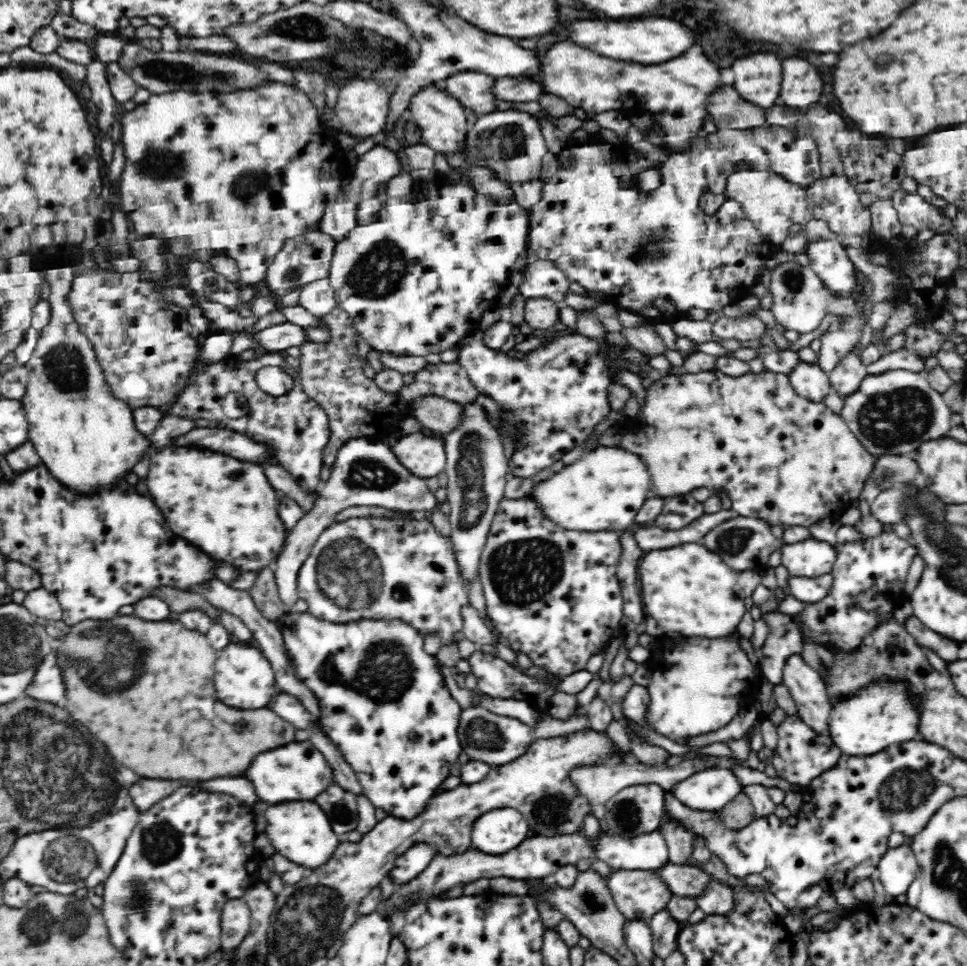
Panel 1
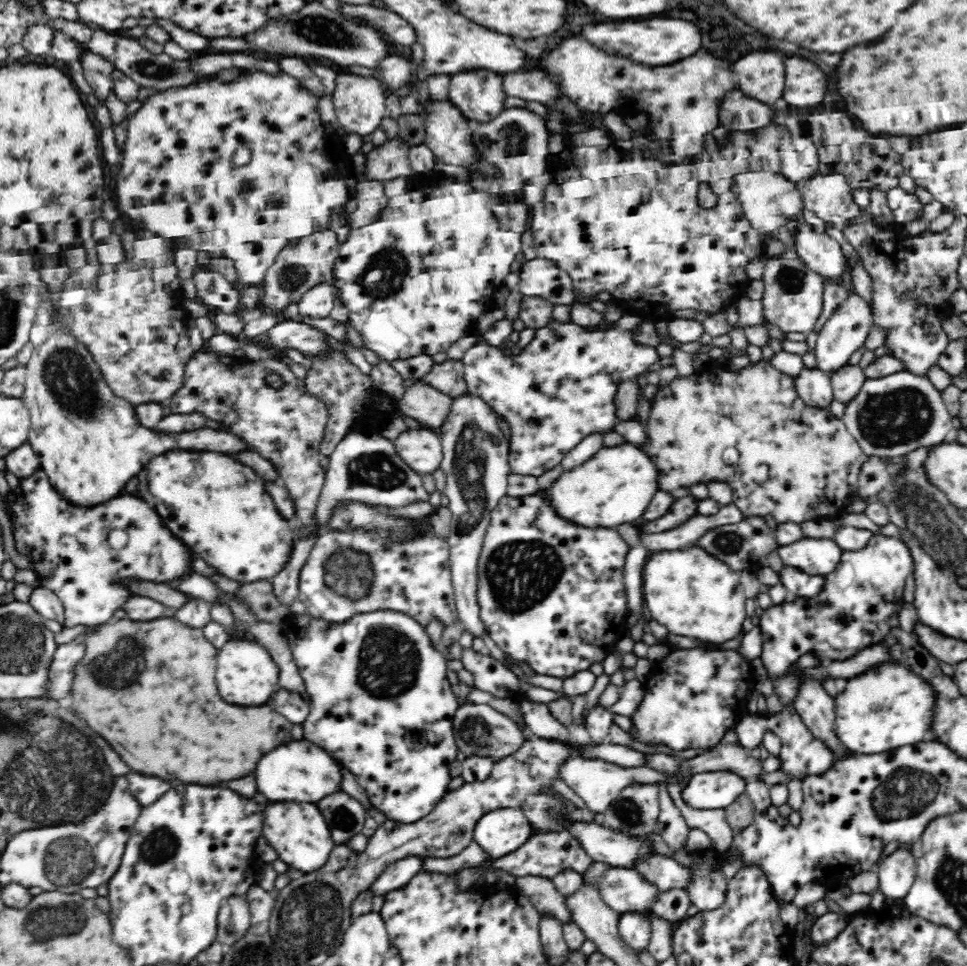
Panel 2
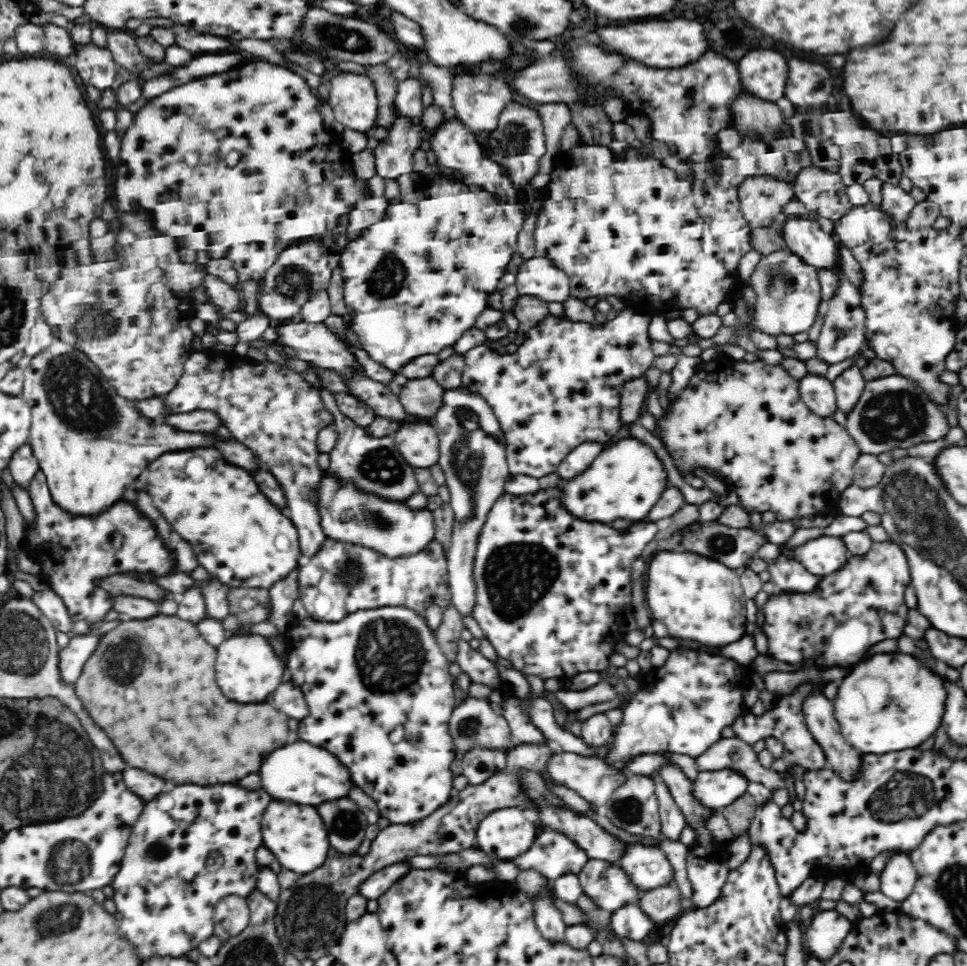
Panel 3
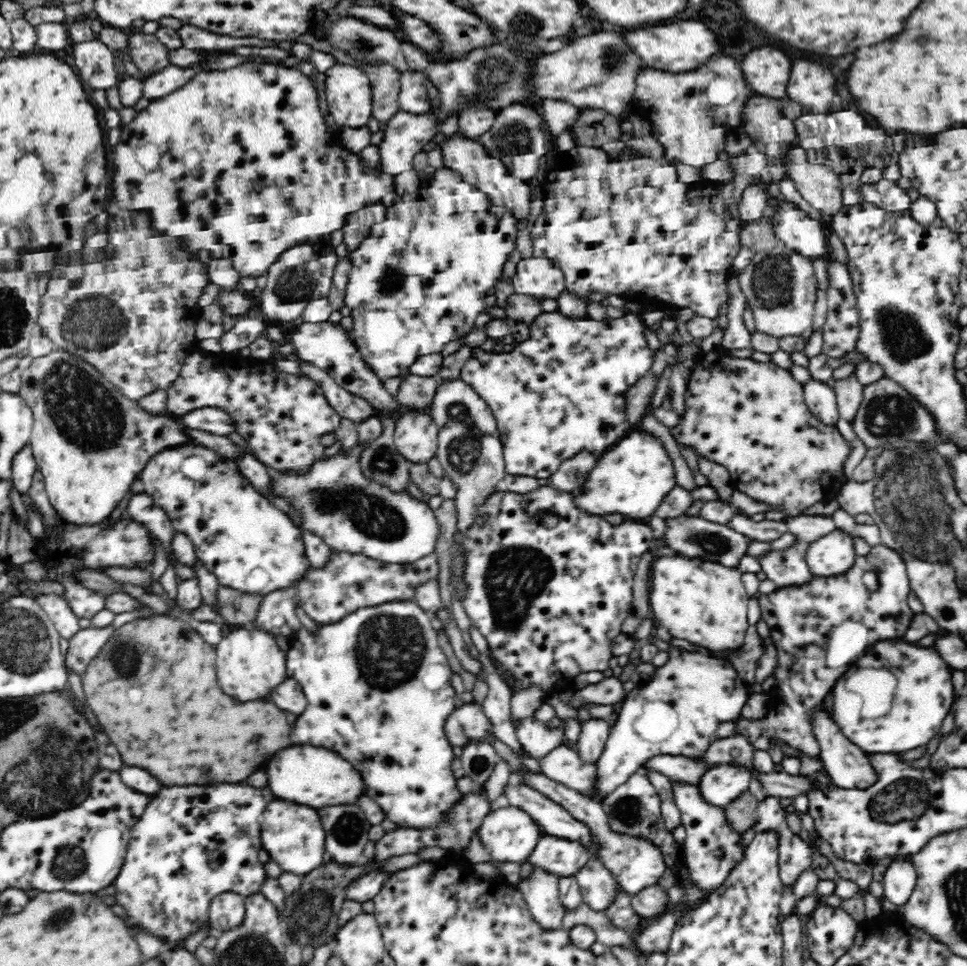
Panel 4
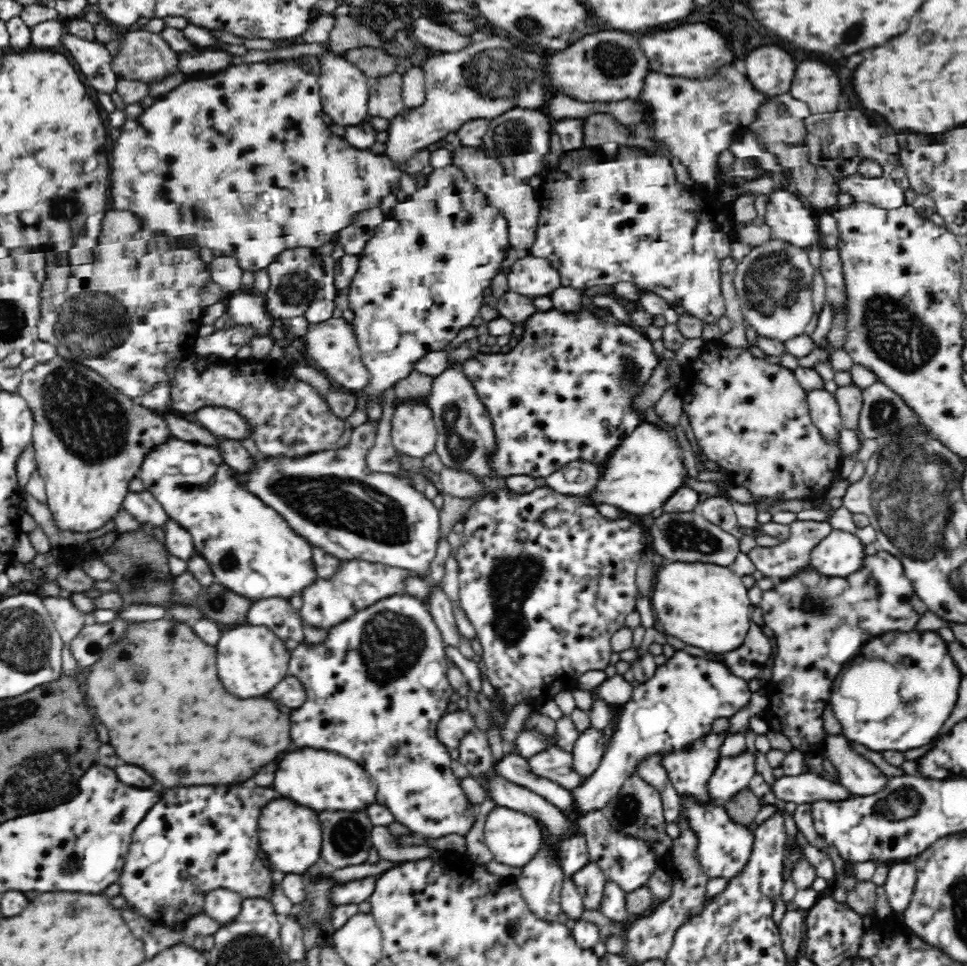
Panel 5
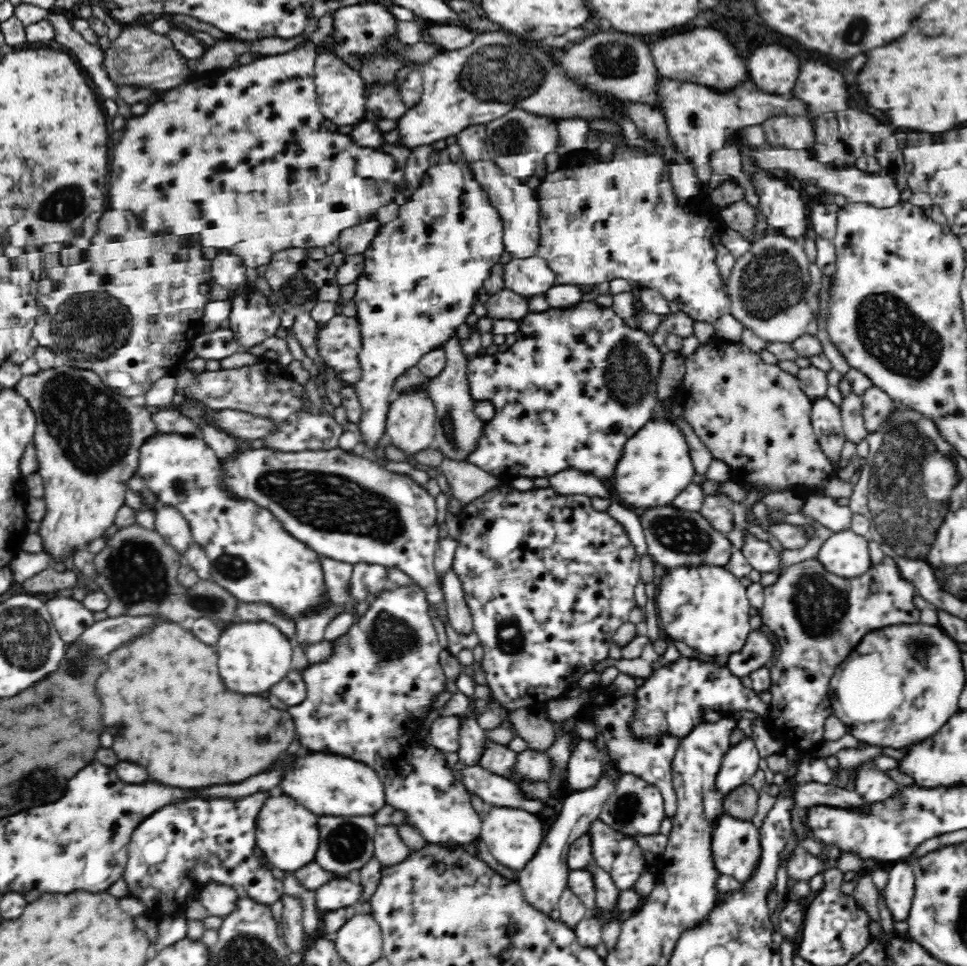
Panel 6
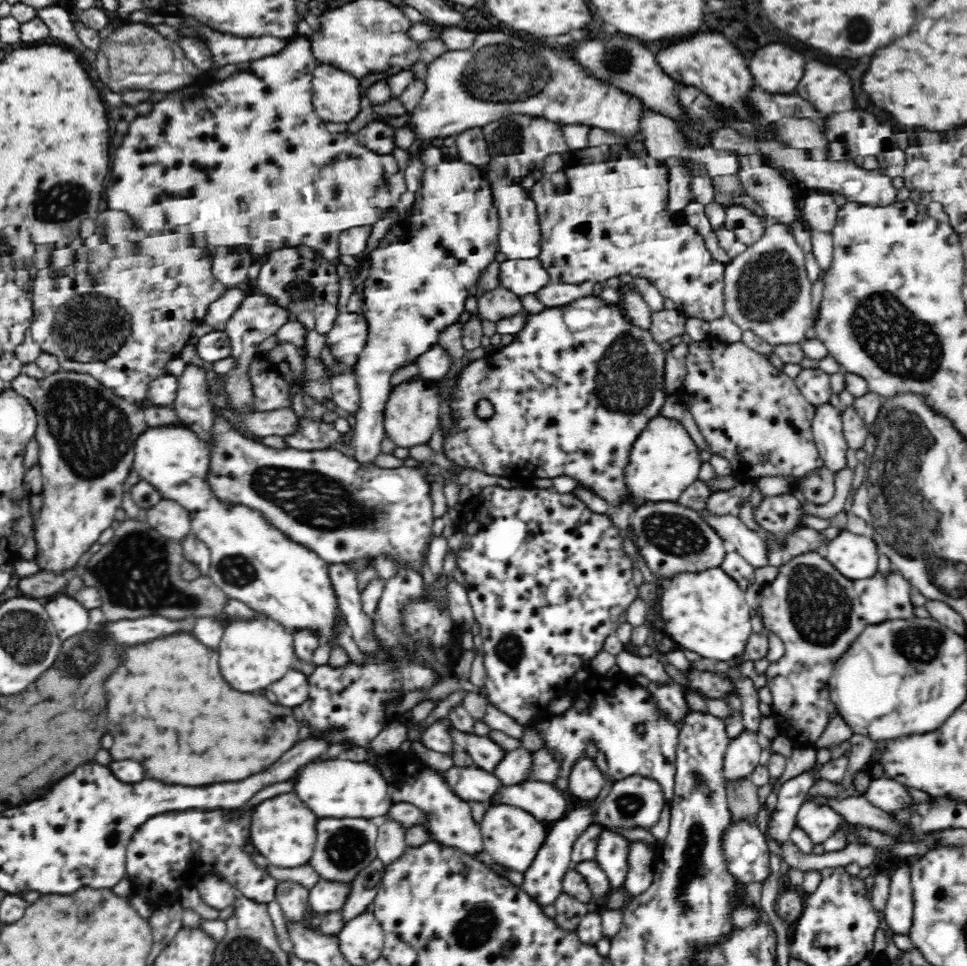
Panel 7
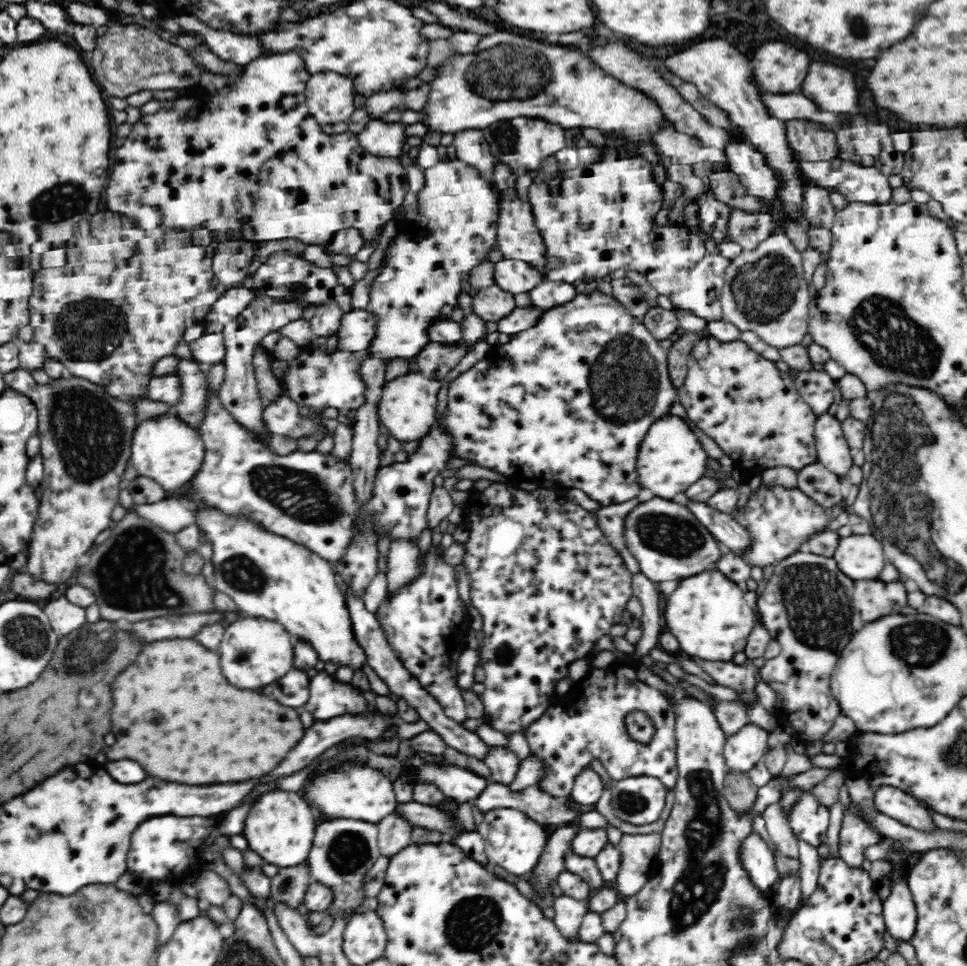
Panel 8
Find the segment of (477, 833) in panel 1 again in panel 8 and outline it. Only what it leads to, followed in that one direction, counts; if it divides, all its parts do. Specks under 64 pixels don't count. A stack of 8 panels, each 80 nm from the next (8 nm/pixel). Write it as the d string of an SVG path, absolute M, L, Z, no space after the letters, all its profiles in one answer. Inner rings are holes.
M498 808L485 812L482 822L476 825L476 830L486 842L487 858L506 872L516 876L533 872L547 845L548 838L543 825L515 808Z

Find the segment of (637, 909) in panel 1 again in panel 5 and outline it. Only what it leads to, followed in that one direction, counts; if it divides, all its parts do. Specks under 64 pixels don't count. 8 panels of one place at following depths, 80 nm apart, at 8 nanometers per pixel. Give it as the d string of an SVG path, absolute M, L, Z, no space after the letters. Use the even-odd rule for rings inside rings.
M592 862L584 866L570 877L582 896L583 905L588 910L598 910L602 900L602 890L607 878L602 869Z

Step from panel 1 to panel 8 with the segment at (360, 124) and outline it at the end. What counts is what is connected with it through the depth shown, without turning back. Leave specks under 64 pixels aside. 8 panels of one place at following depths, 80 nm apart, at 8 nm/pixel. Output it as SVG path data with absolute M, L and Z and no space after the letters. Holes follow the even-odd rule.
M330 71L310 75L304 88L308 113L320 126L348 121L355 112L354 95L350 79Z

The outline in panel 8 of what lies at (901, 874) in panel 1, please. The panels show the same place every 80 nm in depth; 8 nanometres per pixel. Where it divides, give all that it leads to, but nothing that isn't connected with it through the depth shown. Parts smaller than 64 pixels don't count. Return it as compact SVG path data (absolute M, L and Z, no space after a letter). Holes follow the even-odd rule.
M906 879L891 884L890 894L883 900L883 917L892 937L910 942L916 930L917 910Z

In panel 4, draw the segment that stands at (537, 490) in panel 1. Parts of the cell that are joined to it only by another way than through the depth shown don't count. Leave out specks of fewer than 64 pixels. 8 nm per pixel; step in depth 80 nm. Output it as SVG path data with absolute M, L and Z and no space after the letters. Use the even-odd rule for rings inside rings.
M637 425L598 458L585 485L577 488L573 495L578 508L588 514L605 517L606 513L618 513L630 520L645 521L646 516L654 514L664 496L676 485L676 470L664 445L657 437Z

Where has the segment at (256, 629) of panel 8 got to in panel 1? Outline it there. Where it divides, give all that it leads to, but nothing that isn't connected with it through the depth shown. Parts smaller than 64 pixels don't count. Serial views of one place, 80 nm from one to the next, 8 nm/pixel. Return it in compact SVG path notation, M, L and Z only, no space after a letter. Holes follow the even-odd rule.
M232 640L222 651L218 652L218 662L216 662L216 674L214 674L214 684L216 684L216 694L218 698L234 708L264 708L272 702L272 698L280 692L276 690L275 672L272 670L271 662L258 649L253 648L245 642Z

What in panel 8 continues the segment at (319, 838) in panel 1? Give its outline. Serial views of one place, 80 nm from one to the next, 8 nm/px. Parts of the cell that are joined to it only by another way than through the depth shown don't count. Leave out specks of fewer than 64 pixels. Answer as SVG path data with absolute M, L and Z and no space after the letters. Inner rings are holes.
M274 790L274 792L262 794L256 800L256 804L248 812L243 828L241 834L246 838L248 847L264 862L280 868L307 861L312 848L312 838L316 832L316 820L308 802L300 798L296 792Z

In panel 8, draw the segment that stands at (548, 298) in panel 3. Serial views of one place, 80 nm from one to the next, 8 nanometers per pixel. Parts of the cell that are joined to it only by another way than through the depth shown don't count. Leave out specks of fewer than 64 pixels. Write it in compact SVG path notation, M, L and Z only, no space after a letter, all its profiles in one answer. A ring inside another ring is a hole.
M503 258L494 264L494 282L502 290L514 294L527 293L542 282L544 272L516 259Z

